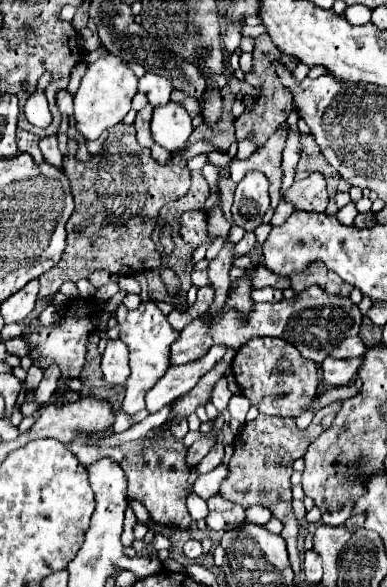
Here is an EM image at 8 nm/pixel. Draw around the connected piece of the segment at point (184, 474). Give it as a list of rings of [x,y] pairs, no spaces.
[[[168,430],[162,432],[150,448],[142,448],[142,440],[126,442],[114,448],[98,448],[98,446],[88,446],[86,438],[76,438],[68,446],[70,450],[74,450],[74,454],[84,466],[90,466],[94,460],[102,456],[116,460],[128,478],[128,498],[142,502],[156,524],[174,526],[180,532],[190,526],[192,518],[186,510],[186,496],[188,496],[186,480],[190,474],[190,468],[186,464],[186,448],[182,442],[176,442]]]

